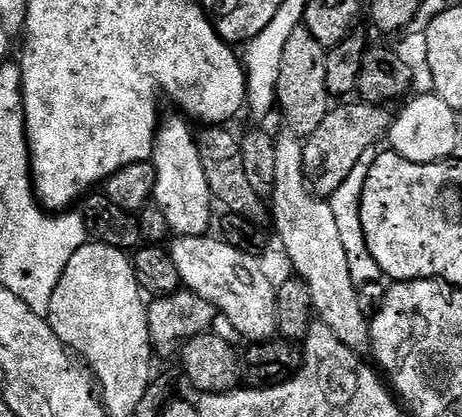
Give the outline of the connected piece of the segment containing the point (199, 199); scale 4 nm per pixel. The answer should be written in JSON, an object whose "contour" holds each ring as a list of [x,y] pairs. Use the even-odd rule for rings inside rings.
{"contour":[[[182,116],[162,118],[155,134],[155,149],[150,162],[155,166],[154,204],[169,221],[172,234],[185,237],[201,237],[211,225],[211,205],[213,198],[209,191],[209,182],[201,168],[201,157],[196,134],[186,125]]]}

